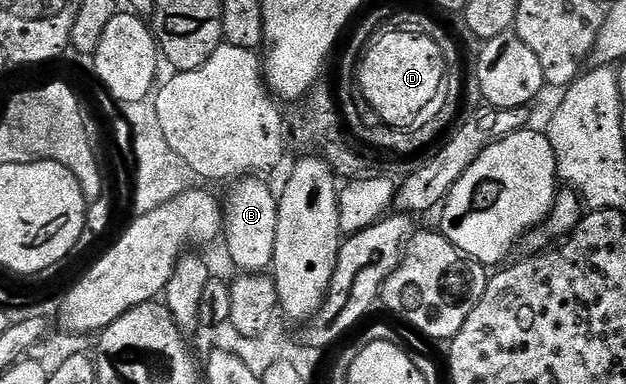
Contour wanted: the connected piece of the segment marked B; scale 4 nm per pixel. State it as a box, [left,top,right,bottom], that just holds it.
[225,178,279,274]

